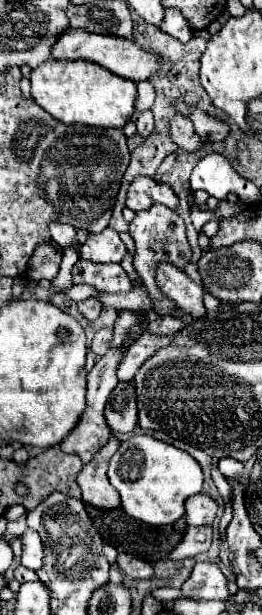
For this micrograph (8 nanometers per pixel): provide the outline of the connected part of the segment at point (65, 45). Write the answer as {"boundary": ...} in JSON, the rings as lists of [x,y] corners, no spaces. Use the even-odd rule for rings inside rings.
{"boundary":[[[66,28],[66,32],[62,32],[62,36],[58,36],[58,44],[54,44],[54,52],[50,52],[52,58],[64,58],[64,60],[90,60],[96,62],[100,66],[104,66],[106,70],[128,78],[132,82],[140,82],[140,80],[148,80],[150,74],[158,72],[162,60],[158,54],[154,52],[144,52],[134,40],[126,40],[126,38],[118,38],[118,36],[100,36],[100,34],[92,34],[86,32],[84,28]]]}

